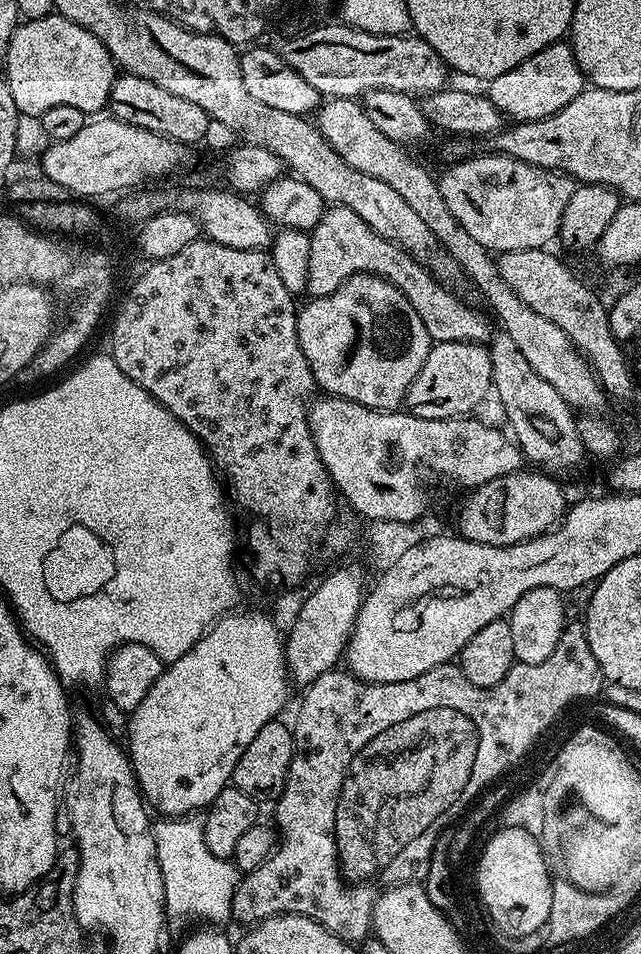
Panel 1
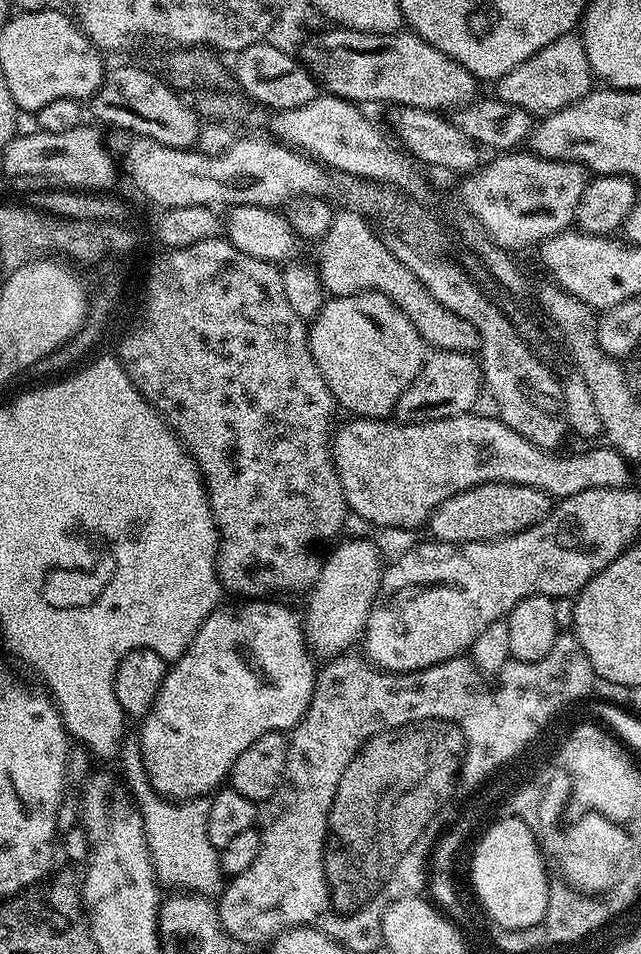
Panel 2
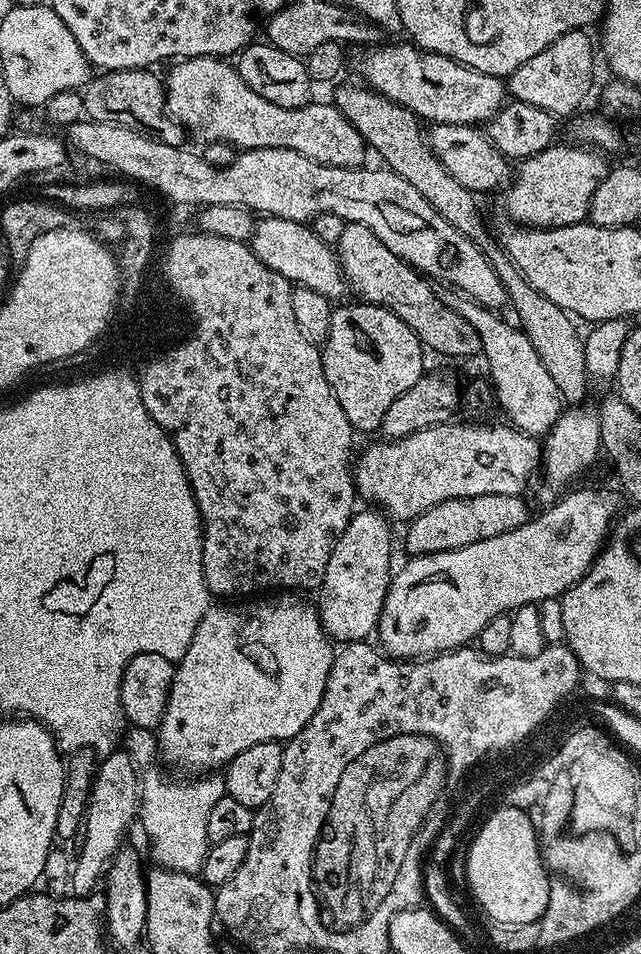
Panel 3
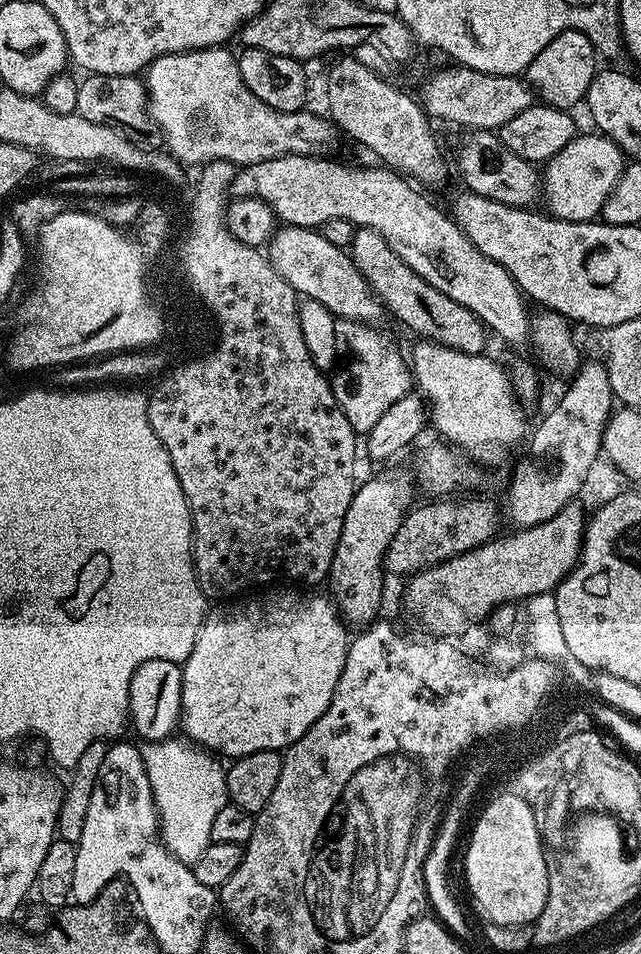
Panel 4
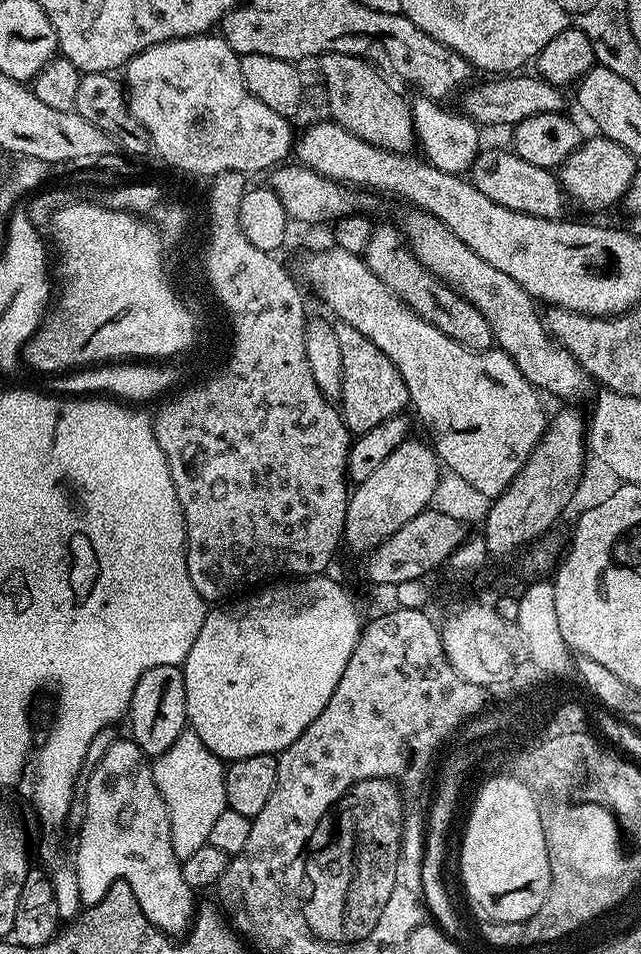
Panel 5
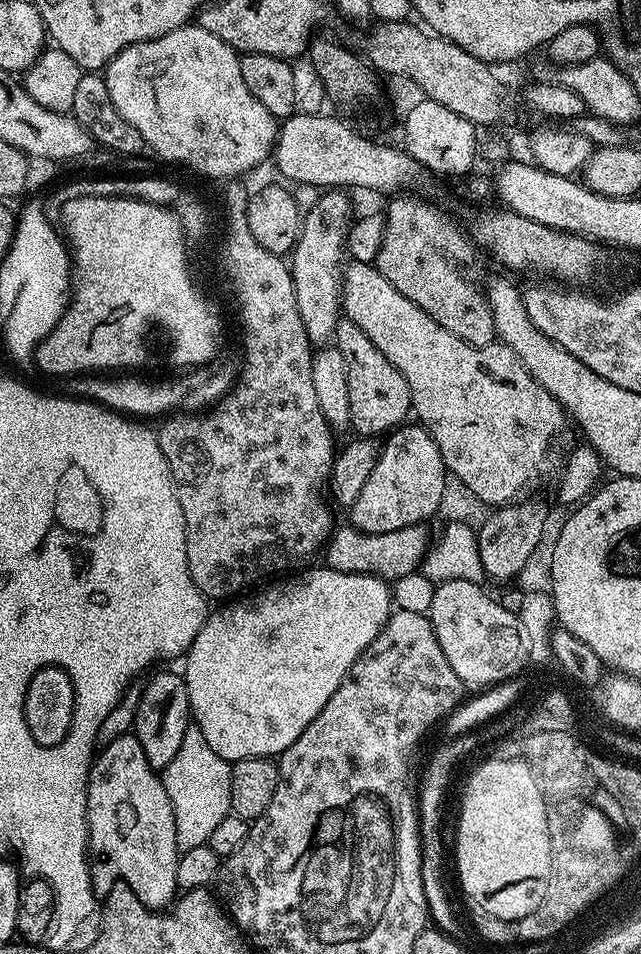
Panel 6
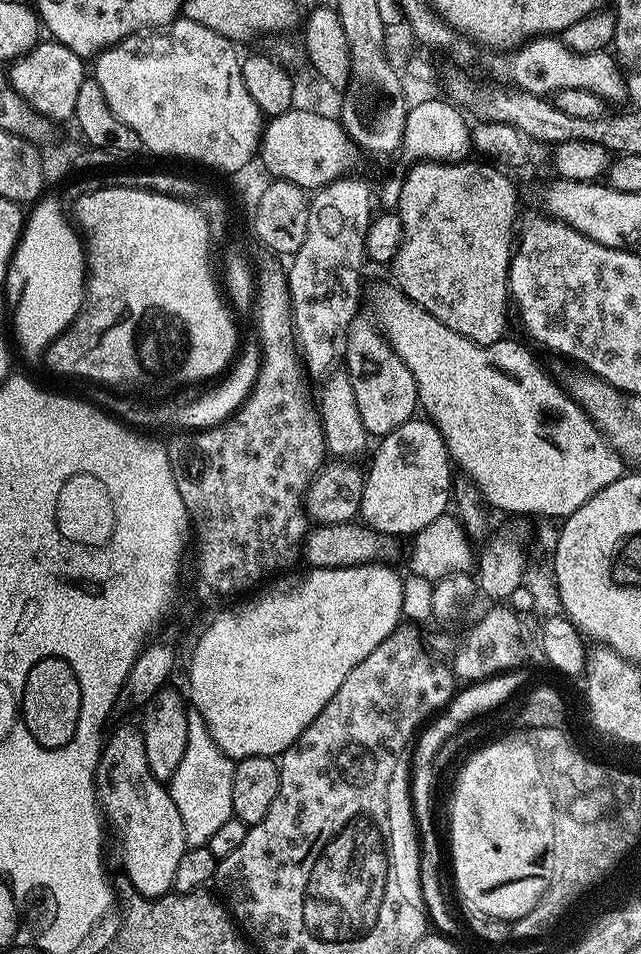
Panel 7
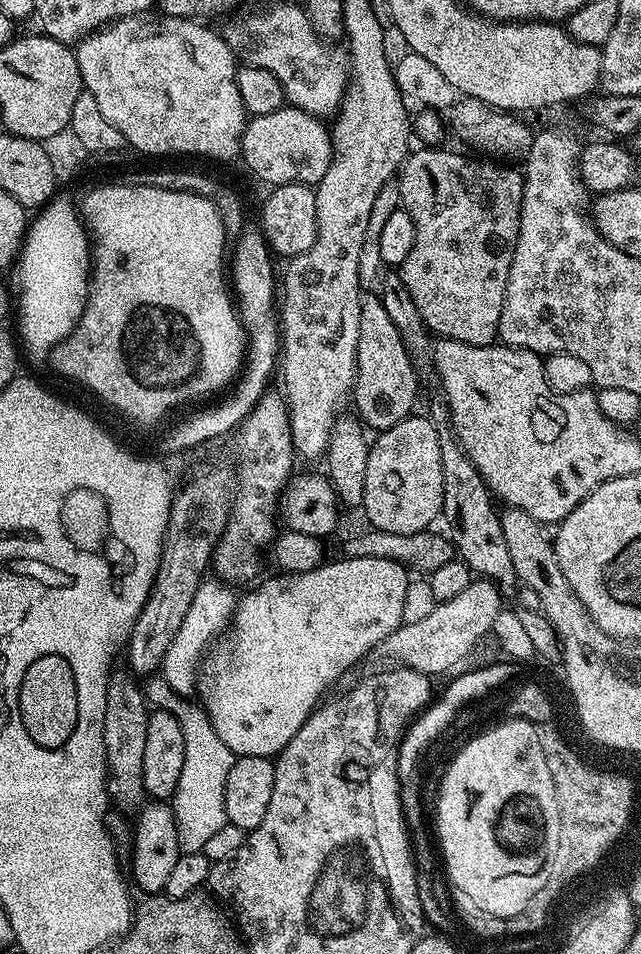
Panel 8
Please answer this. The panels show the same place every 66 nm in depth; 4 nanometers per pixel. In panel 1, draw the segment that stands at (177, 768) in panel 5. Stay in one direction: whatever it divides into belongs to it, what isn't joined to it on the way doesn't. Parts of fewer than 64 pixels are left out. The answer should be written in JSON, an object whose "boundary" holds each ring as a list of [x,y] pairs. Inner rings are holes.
{"boundary":[[[181,816],[179,818],[160,818],[155,821],[154,831],[156,834],[156,853],[158,854],[158,866],[162,870],[162,882],[164,883],[164,907],[171,919],[176,920],[204,920],[200,922],[207,922],[212,926],[220,926],[223,920],[226,922],[232,920],[232,899],[236,893],[236,888],[240,885],[242,873],[231,859],[215,856],[210,854],[210,846],[206,846],[206,838],[204,837],[204,826],[199,819],[192,816]]]}

